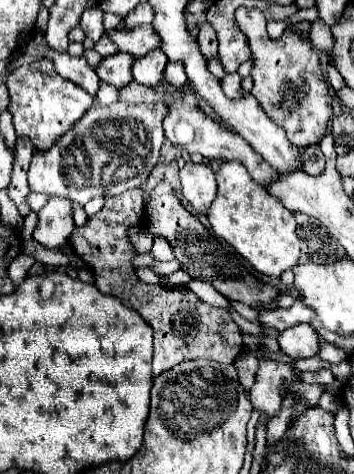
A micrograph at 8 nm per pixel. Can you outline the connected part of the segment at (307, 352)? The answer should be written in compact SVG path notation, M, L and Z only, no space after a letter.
M298 324L294 328L286 328L278 336L278 346L284 354L292 358L310 358L318 354L320 336L310 324Z

